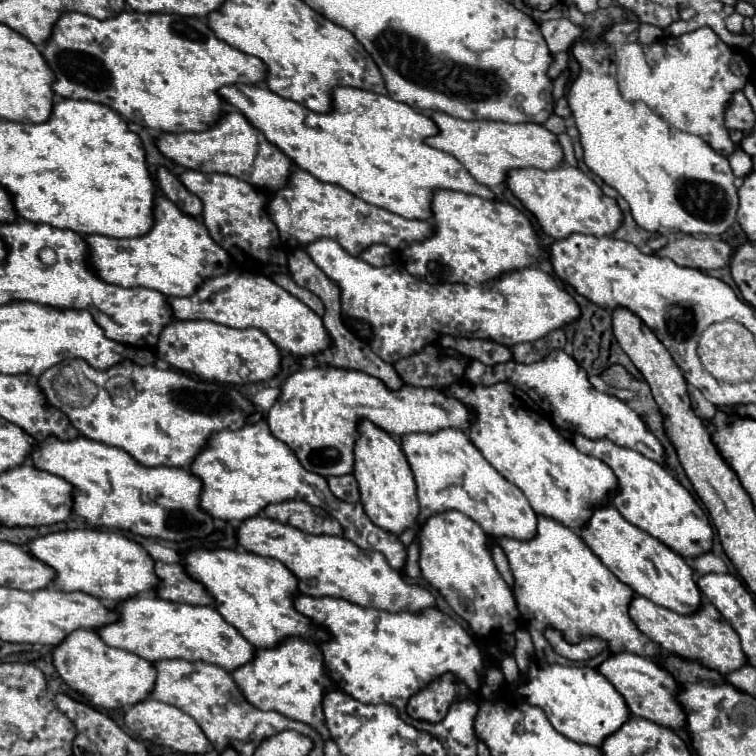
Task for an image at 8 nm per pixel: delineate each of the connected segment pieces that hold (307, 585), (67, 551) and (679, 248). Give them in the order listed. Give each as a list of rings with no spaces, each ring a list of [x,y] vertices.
[[[254,516],[238,526],[236,538],[238,546],[244,550],[280,560],[298,578],[300,594],[334,596],[364,608],[390,612],[418,612],[434,606],[434,596],[420,586],[406,584],[402,574],[390,568],[382,554],[376,550],[362,550],[342,536],[312,536],[290,524],[280,524],[266,516]]]
[[[62,530],[40,536],[28,544],[30,554],[54,568],[54,586],[64,592],[86,592],[98,600],[122,602],[140,592],[150,592],[154,586],[154,560],[148,552],[122,536],[120,532],[110,530]]]
[[[684,236],[668,242],[654,254],[674,260],[678,266],[712,270],[722,268],[730,262],[732,248],[728,242],[716,236]]]

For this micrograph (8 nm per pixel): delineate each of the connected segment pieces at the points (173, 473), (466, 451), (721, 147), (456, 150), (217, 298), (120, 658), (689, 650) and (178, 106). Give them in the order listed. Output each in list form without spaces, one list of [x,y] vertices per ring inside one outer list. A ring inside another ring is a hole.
[[[48,436],[46,440],[34,446],[30,458],[38,470],[46,470],[72,484],[72,500],[74,500],[72,512],[82,516],[90,526],[118,528],[138,536],[162,538],[162,540],[174,540],[174,542],[182,542],[194,536],[202,538],[214,530],[212,516],[200,508],[202,482],[200,478],[192,476],[186,468],[166,468],[166,466],[144,468],[132,456],[128,456],[122,448],[114,448],[84,436],[78,436],[74,440],[58,440],[56,436]]]
[[[444,428],[432,434],[412,432],[400,438],[400,446],[408,458],[418,488],[418,522],[424,522],[430,514],[442,510],[458,510],[470,516],[488,536],[508,536],[518,540],[530,540],[534,536],[536,512],[526,496],[484,460],[464,430]]]
[[[698,28],[698,30],[694,30],[690,34],[682,34],[678,38],[670,36],[670,46],[664,42],[654,42],[650,46],[644,46],[638,42],[624,44],[618,50],[616,64],[618,64],[620,92],[628,102],[648,104],[658,116],[666,118],[666,122],[670,122],[670,126],[674,126],[682,132],[698,134],[704,142],[708,142],[722,156],[730,156],[736,150],[736,146],[730,140],[728,130],[724,126],[724,108],[732,100],[732,94],[736,90],[742,90],[746,80],[754,76],[754,62],[748,58],[748,54],[744,58],[742,52],[726,46],[710,28]]]
[[[432,112],[430,118],[434,120],[438,134],[428,136],[424,142],[432,148],[444,150],[452,154],[464,168],[472,174],[472,178],[488,188],[494,188],[504,182],[506,172],[514,168],[540,168],[552,170],[558,168],[562,162],[562,148],[556,140],[556,134],[548,132],[540,124],[508,124],[508,122],[494,122],[494,120],[460,120],[452,118],[444,112]]]
[[[232,270],[222,276],[206,278],[192,296],[172,298],[170,308],[176,320],[210,320],[230,328],[258,328],[278,348],[294,356],[314,356],[318,350],[330,346],[330,336],[326,334],[320,316],[276,282],[254,272]]]
[[[94,630],[70,632],[58,646],[54,646],[52,664],[60,678],[88,704],[106,710],[116,710],[146,700],[156,680],[156,670],[148,660],[132,652],[106,646]]]
[[[636,594],[628,606],[628,614],[638,626],[638,630],[646,634],[652,642],[662,646],[666,652],[672,652],[690,660],[702,660],[702,664],[716,668],[722,674],[730,674],[746,664],[746,656],[740,650],[738,634],[732,630],[732,626],[722,618],[722,614],[708,600],[704,600],[694,614],[680,616]]]
[[[66,12],[58,18],[42,56],[56,76],[54,94],[62,98],[82,98],[106,104],[124,116],[160,132],[200,132],[214,126],[222,116],[222,100],[216,94],[226,84],[258,84],[266,76],[266,66],[256,56],[248,56],[230,44],[218,40],[208,28],[206,18],[178,14],[140,14],[120,12],[108,20],[96,20],[80,12]]]

